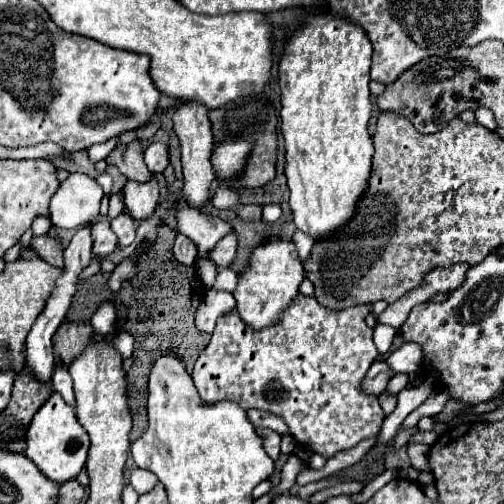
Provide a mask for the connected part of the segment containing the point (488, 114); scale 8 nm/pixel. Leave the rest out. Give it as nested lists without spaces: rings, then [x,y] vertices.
[[[479,107],[479,109],[475,111],[475,119],[477,119],[481,125],[485,125],[487,129],[491,129],[491,131],[497,129],[497,121],[495,121],[495,117],[493,117],[493,111],[487,109],[487,107]]]

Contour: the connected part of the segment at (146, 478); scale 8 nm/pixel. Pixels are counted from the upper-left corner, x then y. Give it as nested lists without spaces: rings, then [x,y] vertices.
[[[133,469],[131,477],[129,477],[129,483],[137,493],[143,495],[143,493],[151,491],[151,487],[157,483],[157,477],[153,473],[149,473],[147,469]]]

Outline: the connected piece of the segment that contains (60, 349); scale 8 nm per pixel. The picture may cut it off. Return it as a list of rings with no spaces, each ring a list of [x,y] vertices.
[[[61,323],[57,333],[53,335],[53,351],[57,357],[57,363],[69,365],[81,351],[91,343],[91,325],[83,323]]]

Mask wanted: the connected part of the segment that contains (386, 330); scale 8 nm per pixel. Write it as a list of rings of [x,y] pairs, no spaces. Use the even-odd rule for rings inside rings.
[[[377,325],[375,331],[373,331],[373,341],[377,345],[377,351],[381,355],[385,355],[389,349],[391,349],[391,343],[393,343],[393,337],[395,337],[395,329],[389,327],[389,325]]]

